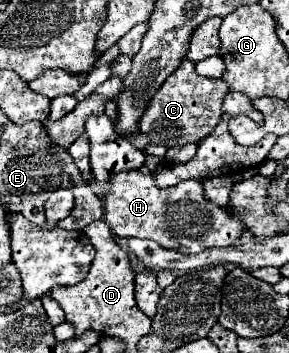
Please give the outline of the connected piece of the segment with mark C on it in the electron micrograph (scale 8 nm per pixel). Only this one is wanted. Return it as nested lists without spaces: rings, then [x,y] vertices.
[[[187,59],[181,61],[175,73],[171,73],[161,89],[155,93],[149,109],[141,117],[141,133],[149,137],[155,145],[165,147],[183,147],[189,143],[201,143],[221,121],[223,115],[223,99],[227,95],[227,87],[221,79],[201,77],[195,73],[193,63]]]

